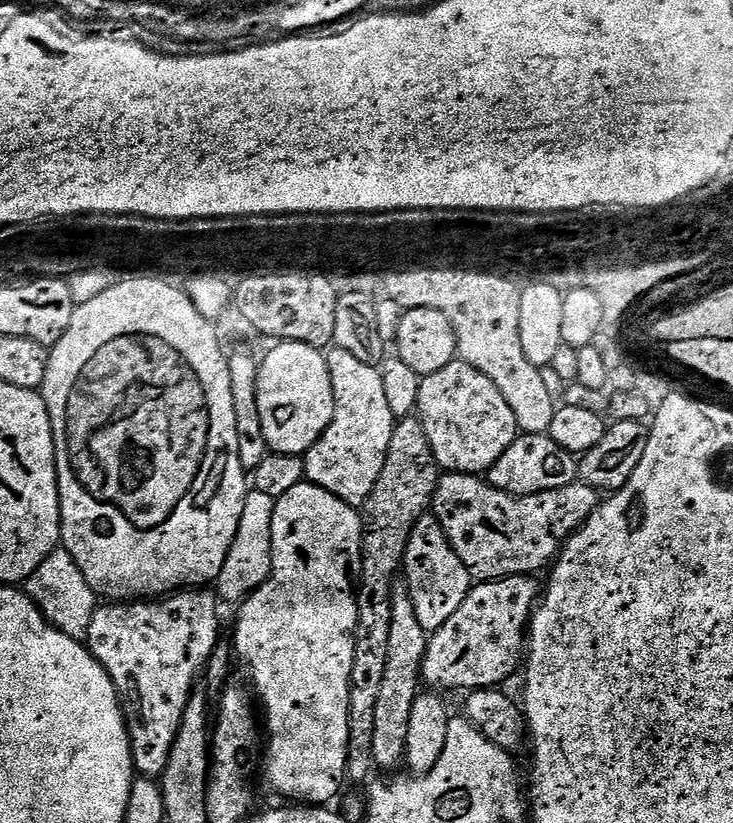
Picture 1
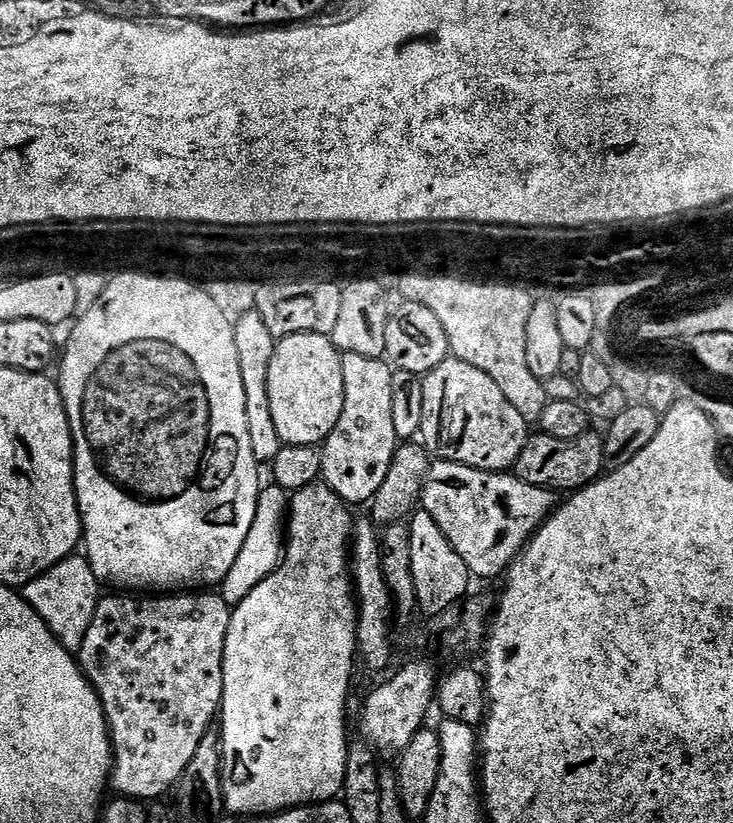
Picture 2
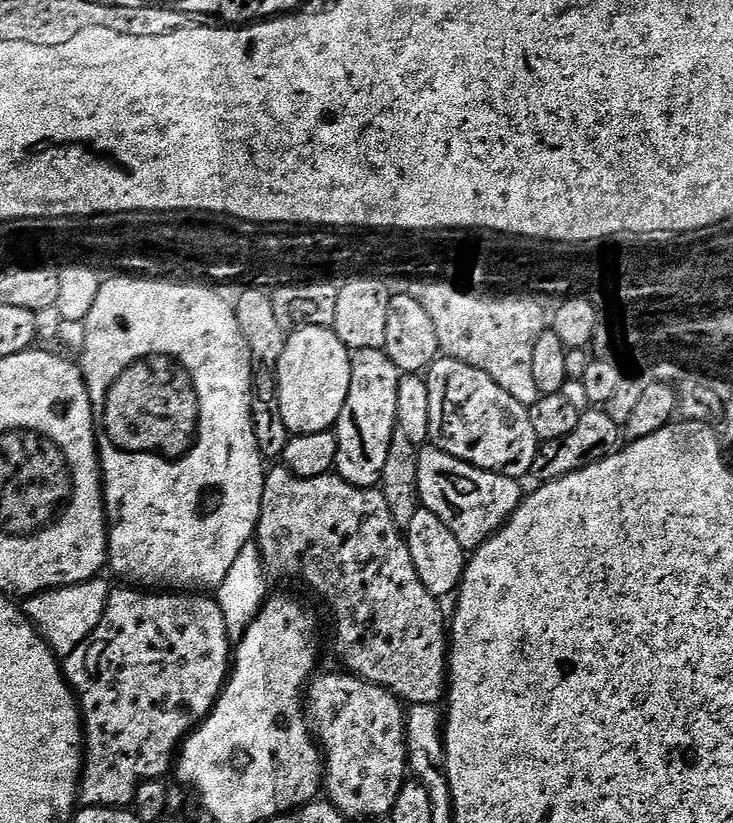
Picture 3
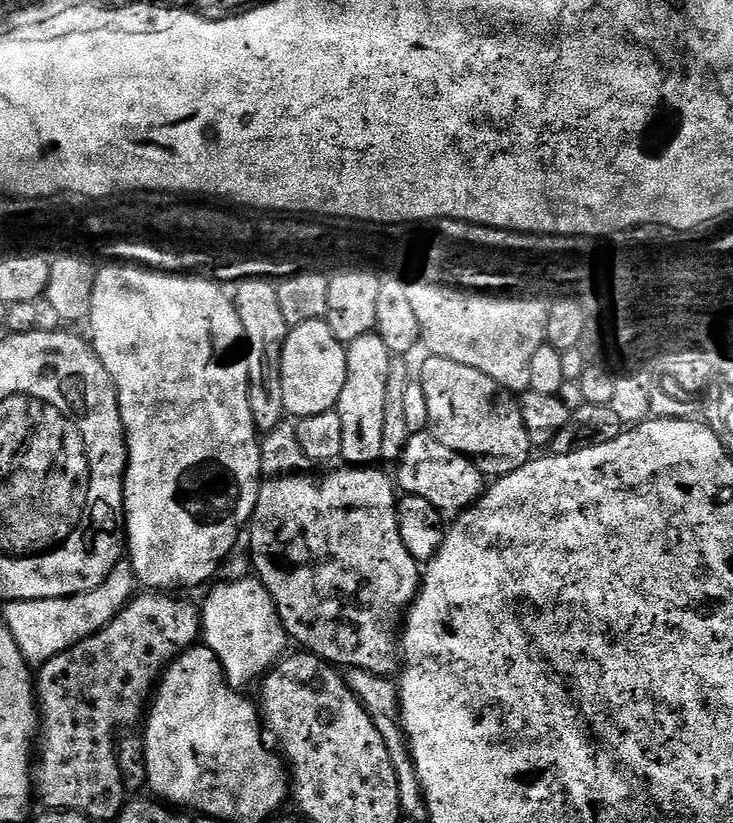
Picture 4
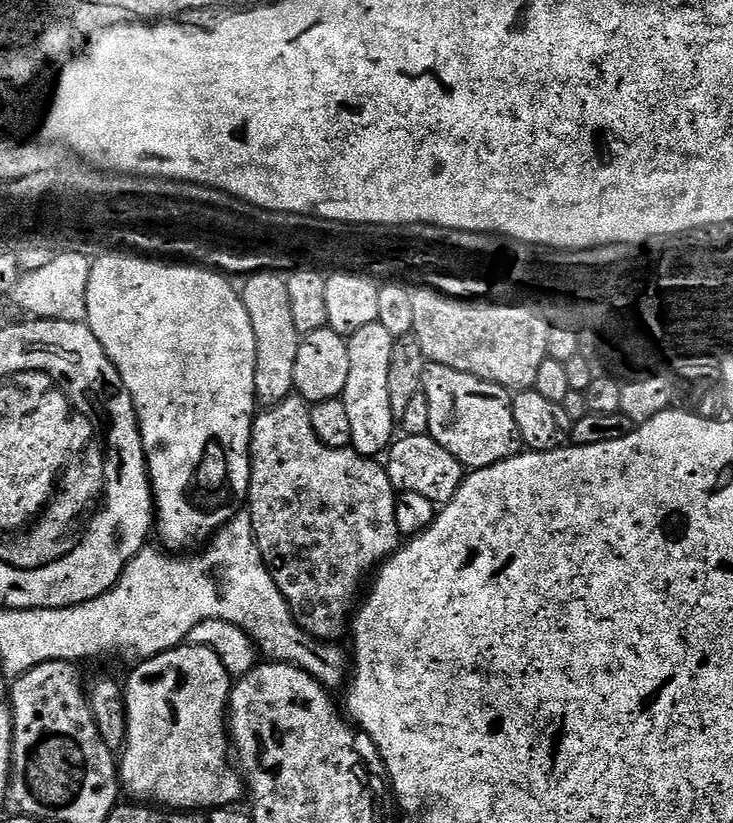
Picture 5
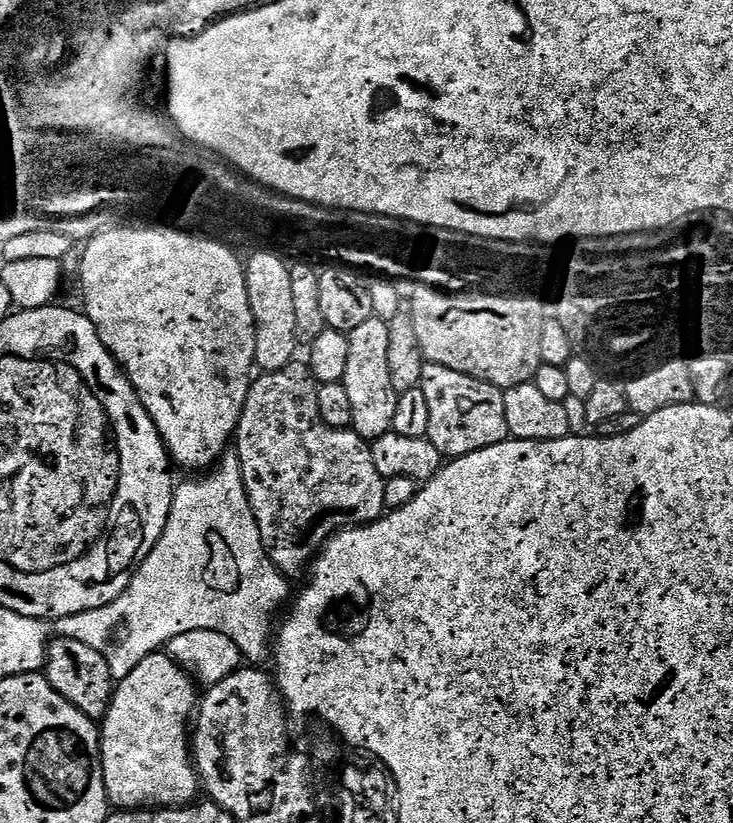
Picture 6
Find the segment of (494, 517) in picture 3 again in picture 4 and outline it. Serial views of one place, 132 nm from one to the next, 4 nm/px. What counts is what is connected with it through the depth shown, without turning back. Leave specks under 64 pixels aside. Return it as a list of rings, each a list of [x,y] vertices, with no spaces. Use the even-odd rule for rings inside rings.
[[[428,430],[410,436],[404,455],[398,461],[398,468],[399,487],[409,496],[426,498],[426,502],[430,502],[430,506],[437,508],[445,518],[471,509],[486,491],[484,473],[479,472],[475,464],[462,454],[450,450],[450,446],[442,446],[442,442],[438,442]]]

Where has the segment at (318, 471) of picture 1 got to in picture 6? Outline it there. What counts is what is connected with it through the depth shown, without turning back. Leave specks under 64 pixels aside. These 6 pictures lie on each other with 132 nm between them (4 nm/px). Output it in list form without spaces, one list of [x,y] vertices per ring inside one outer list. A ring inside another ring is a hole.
[[[373,318],[362,322],[358,330],[347,333],[350,342],[350,358],[346,358],[346,374],[342,383],[346,386],[352,403],[354,422],[352,431],[363,440],[375,442],[392,431],[394,410],[398,394],[390,382],[390,330],[385,320]]]

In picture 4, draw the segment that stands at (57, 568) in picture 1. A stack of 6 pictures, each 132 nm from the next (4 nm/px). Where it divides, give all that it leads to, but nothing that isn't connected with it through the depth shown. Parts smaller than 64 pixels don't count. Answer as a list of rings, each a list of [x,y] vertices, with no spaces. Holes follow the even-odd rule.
[[[121,562],[98,586],[89,592],[53,600],[10,600],[3,605],[2,619],[8,623],[10,634],[20,647],[29,665],[42,666],[50,658],[70,650],[78,642],[102,631],[115,616],[137,595],[138,581],[132,565]]]

